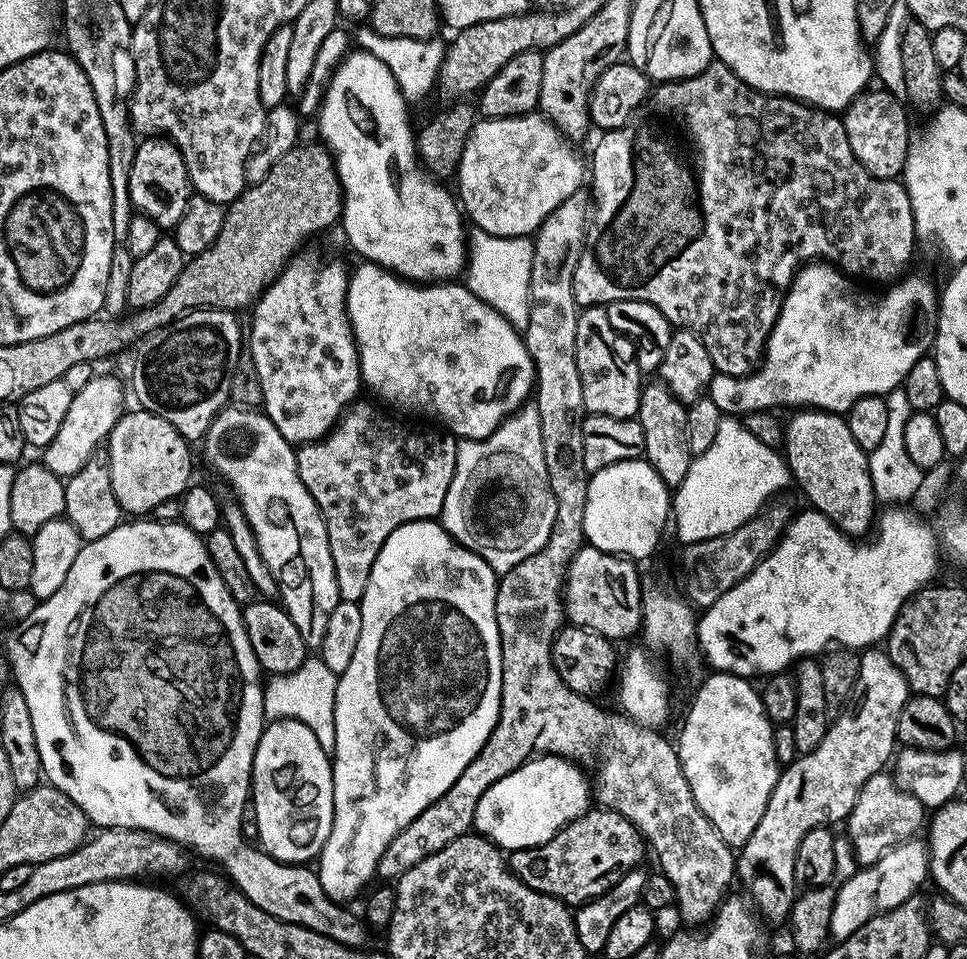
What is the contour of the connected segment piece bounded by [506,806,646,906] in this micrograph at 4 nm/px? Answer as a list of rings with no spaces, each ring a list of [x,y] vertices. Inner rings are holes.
[[[589,807],[577,820],[571,820],[550,842],[542,842],[533,848],[513,848],[507,853],[508,867],[526,886],[538,890],[547,896],[558,898],[569,906],[579,906],[585,900],[592,900],[604,892],[610,891],[620,877],[627,872],[635,872],[641,867],[646,853],[646,841],[633,824],[622,814],[609,808]]]

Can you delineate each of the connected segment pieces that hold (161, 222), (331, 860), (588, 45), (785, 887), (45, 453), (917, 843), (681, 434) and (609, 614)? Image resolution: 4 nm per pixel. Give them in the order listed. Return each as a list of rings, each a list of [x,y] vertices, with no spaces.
[[[160,134],[148,139],[152,140],[141,139],[137,143],[132,173],[129,175],[129,196],[133,209],[144,204],[146,210],[154,214],[151,220],[153,224],[158,225],[161,230],[172,230],[182,218],[190,199],[187,166],[180,153],[180,147],[173,144],[171,139]]]
[[[415,520],[409,524],[398,526],[390,538],[378,550],[378,558],[374,558],[374,566],[370,570],[370,578],[366,582],[366,594],[359,600],[362,610],[362,635],[358,638],[358,647],[354,649],[354,658],[350,658],[350,666],[339,673],[336,682],[336,697],[334,698],[334,726],[336,727],[336,750],[331,757],[332,781],[334,782],[334,818],[330,838],[326,838],[324,849],[318,857],[318,871],[322,890],[331,900],[337,902],[352,902],[360,891],[365,891],[366,884],[371,885],[376,876],[376,867],[386,854],[386,846],[394,842],[394,838],[426,806],[430,806],[454,782],[458,782],[458,774],[474,762],[474,758],[486,746],[490,734],[500,717],[500,695],[502,694],[502,646],[498,634],[498,618],[496,617],[496,585],[498,574],[478,554],[469,548],[463,548],[452,539],[443,524],[436,520]]]
[[[602,7],[580,30],[543,53],[544,65],[538,68],[542,76],[539,111],[562,135],[575,138],[590,129],[592,89],[598,77],[611,64],[621,63],[627,53],[631,17],[631,7]]]
[[[883,647],[865,648],[859,653],[859,657],[860,673],[848,707],[829,723],[826,738],[818,742],[813,752],[797,755],[793,763],[781,771],[770,794],[770,802],[766,802],[762,822],[754,826],[754,834],[750,834],[750,838],[736,856],[739,883],[744,883],[743,891],[769,925],[780,924],[783,920],[785,923],[792,915],[792,905],[796,903],[798,895],[798,885],[794,878],[794,854],[798,854],[798,842],[802,842],[802,838],[810,830],[836,826],[839,820],[840,823],[847,821],[862,786],[866,786],[866,778],[885,771],[887,764],[884,763],[887,760],[889,763],[897,751],[898,714],[902,714],[902,706],[910,695],[908,682]]]
[[[93,375],[92,380],[82,386],[82,390],[74,393],[70,410],[66,410],[66,418],[58,429],[58,435],[54,437],[54,442],[50,442],[50,446],[42,449],[42,463],[61,478],[78,474],[78,470],[86,466],[89,458],[97,455],[99,448],[96,447],[99,444],[101,447],[107,441],[110,430],[114,430],[114,426],[124,415],[124,392],[126,396],[125,385],[123,388],[114,377]]]
[[[920,838],[903,840],[898,846],[882,854],[878,862],[857,867],[856,873],[836,888],[834,914],[830,918],[831,939],[839,942],[850,938],[850,934],[866,926],[870,918],[894,910],[902,906],[902,902],[913,899],[929,876],[928,845]]]
[[[662,382],[645,383],[640,389],[640,415],[638,417],[644,435],[643,459],[647,460],[668,484],[669,488],[679,488],[686,470],[692,465],[692,451],[686,438],[686,418],[688,409],[677,396]]]
[[[591,546],[581,548],[570,562],[568,579],[564,582],[564,610],[567,619],[581,628],[592,628],[608,640],[621,642],[642,628],[642,579],[636,573],[637,566],[626,555],[606,553]]]

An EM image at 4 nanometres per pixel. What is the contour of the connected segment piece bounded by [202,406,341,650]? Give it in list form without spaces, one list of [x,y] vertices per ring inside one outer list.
[[[225,406],[210,422],[202,441],[208,464],[232,487],[231,495],[240,503],[250,526],[256,535],[256,546],[266,562],[270,574],[284,592],[283,603],[290,606],[294,626],[308,644],[309,649],[319,650],[322,638],[326,638],[326,622],[334,606],[340,603],[338,582],[334,574],[334,558],[330,554],[330,542],[324,525],[324,515],[314,502],[310,490],[300,480],[296,469],[296,448],[270,422],[263,411],[255,407]]]

